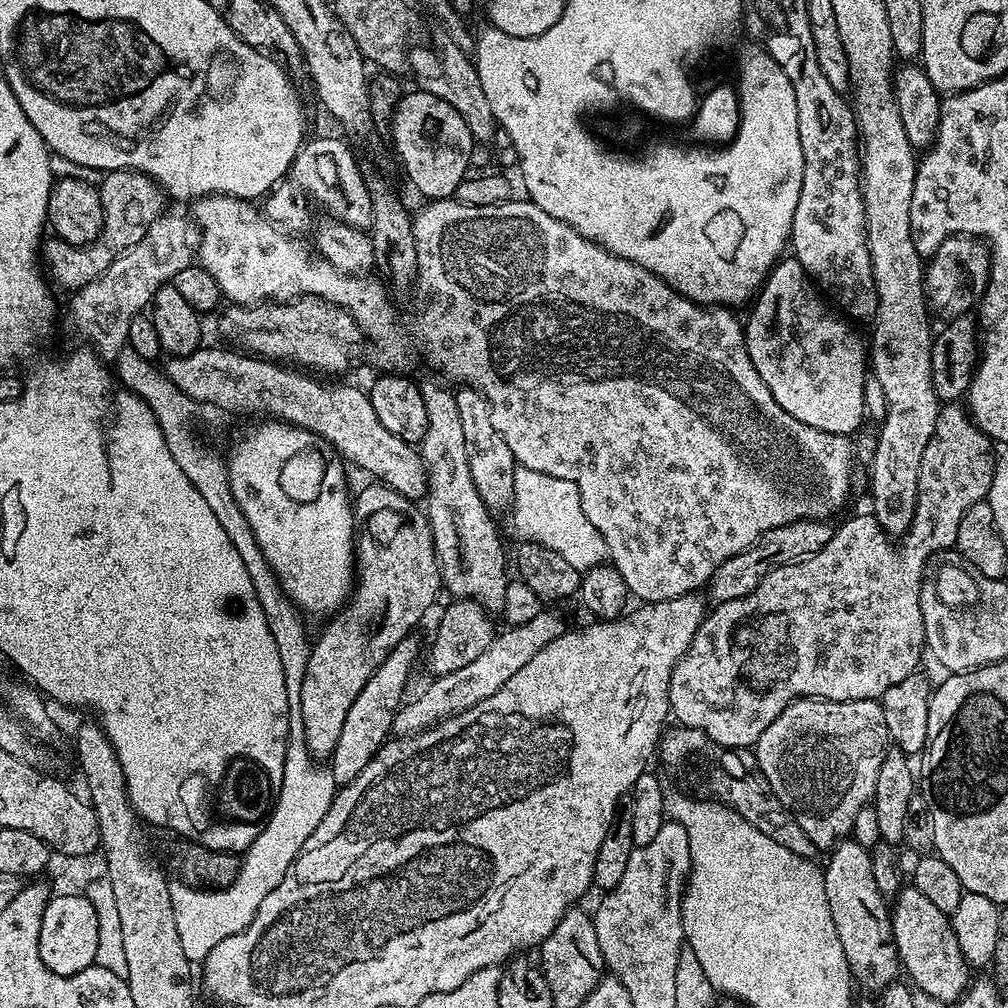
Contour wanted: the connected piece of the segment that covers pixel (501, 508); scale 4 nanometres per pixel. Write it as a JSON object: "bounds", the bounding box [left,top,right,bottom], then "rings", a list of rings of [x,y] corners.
{"bounds":[456,387,518,513],"rings":[[[461,387],[456,392],[458,414],[461,415],[462,431],[466,437],[466,462],[470,462],[470,478],[474,478],[474,486],[487,506],[489,512],[507,513],[512,507],[514,498],[514,474],[518,467],[514,454],[510,454],[510,446],[494,430],[492,404],[476,388]]]}

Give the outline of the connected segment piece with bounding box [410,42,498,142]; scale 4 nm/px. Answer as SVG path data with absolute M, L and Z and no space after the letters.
M453 42L445 43L445 45L440 56L428 48L413 47L410 53L410 76L416 79L415 87L419 91L434 94L442 98L442 102L454 106L454 110L462 114L462 122L466 122L473 141L491 141L498 125L494 118L494 110L490 110L490 102L486 94L482 94L482 82L478 78L475 63L464 56L462 50Z

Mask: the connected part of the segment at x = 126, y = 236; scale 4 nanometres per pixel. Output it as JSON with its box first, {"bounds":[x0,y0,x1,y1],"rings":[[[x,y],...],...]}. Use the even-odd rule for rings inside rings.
{"bounds":[42,172,166,290],"rings":[[[110,172],[98,185],[102,198],[102,214],[104,225],[100,237],[92,244],[79,248],[65,240],[48,238],[42,244],[42,262],[51,279],[64,288],[78,290],[91,280],[97,280],[123,252],[130,250],[138,242],[142,242],[142,234],[150,230],[150,222],[154,222],[165,211],[166,193],[156,181],[142,172]]]}

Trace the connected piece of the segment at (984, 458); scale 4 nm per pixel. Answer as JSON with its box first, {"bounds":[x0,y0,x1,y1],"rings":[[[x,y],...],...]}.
{"bounds":[668,403,997,749],"rings":[[[945,403],[938,414],[938,422],[934,426],[934,434],[930,438],[930,446],[926,446],[926,454],[922,454],[922,470],[918,470],[918,498],[916,499],[916,509],[912,525],[908,527],[908,533],[899,541],[895,548],[893,541],[881,530],[876,517],[871,514],[865,516],[852,516],[841,528],[837,527],[833,531],[830,542],[818,550],[818,554],[808,556],[804,560],[799,560],[793,564],[787,564],[781,568],[775,568],[750,594],[742,598],[734,598],[730,602],[722,602],[715,605],[705,615],[690,646],[686,650],[684,657],[674,666],[670,686],[668,687],[668,707],[671,715],[676,716],[681,725],[686,728],[697,728],[704,731],[706,735],[720,743],[722,747],[731,749],[751,749],[758,742],[762,730],[786,710],[786,706],[794,700],[805,698],[815,698],[817,700],[837,700],[846,702],[847,700],[879,700],[890,686],[902,682],[902,678],[910,678],[912,672],[917,671],[920,665],[920,651],[925,651],[925,636],[922,616],[922,606],[920,605],[920,588],[923,586],[926,573],[929,571],[928,559],[935,552],[951,549],[958,538],[958,522],[962,522],[962,514],[970,510],[978,501],[985,499],[992,485],[992,475],[996,469],[997,457],[988,453],[990,441],[988,435],[981,428],[977,428],[971,416],[959,403]]]}

